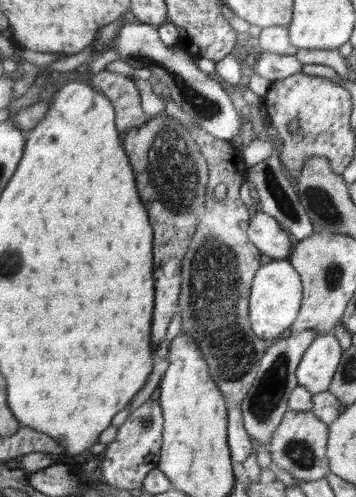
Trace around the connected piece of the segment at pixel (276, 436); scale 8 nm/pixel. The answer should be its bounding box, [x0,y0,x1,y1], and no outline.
[267,409,330,481]

